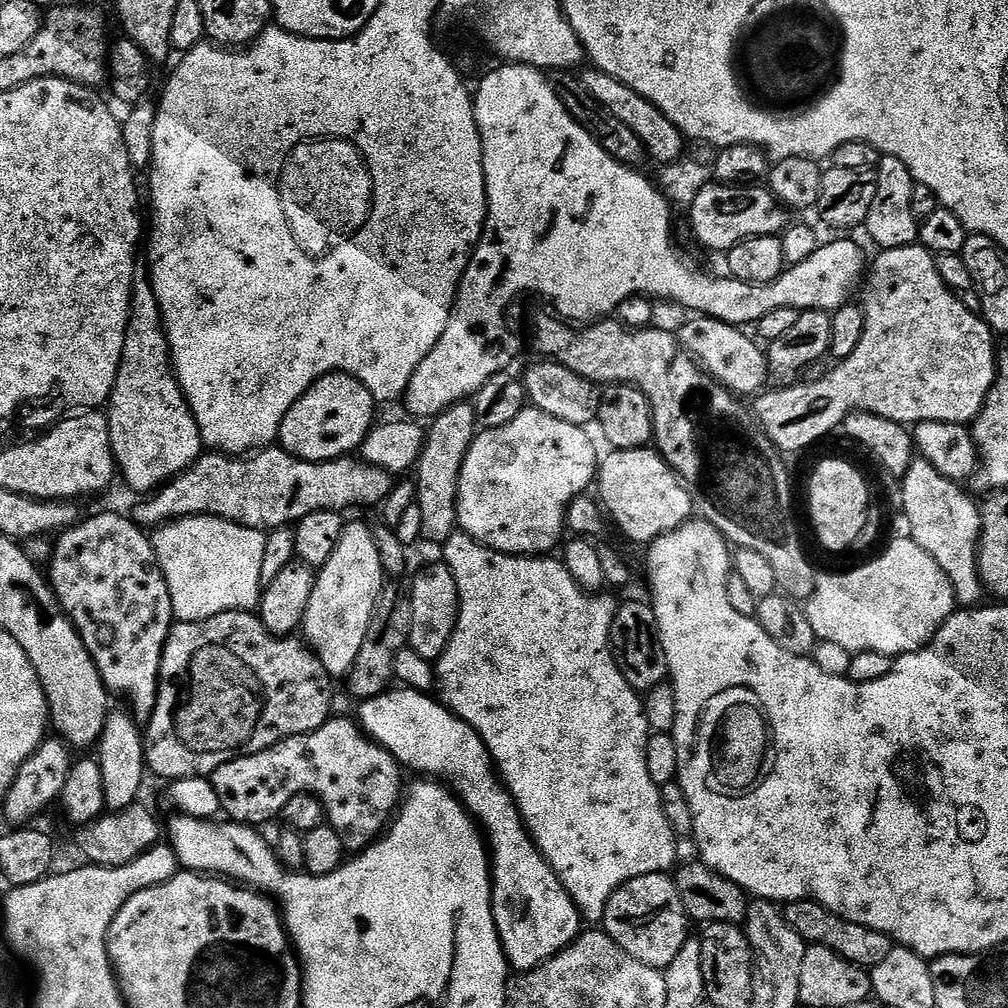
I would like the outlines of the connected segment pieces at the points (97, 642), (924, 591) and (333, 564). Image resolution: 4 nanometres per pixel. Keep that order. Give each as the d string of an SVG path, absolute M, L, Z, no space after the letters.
M100 512L89 520L83 519L55 537L52 561L46 565L46 579L62 610L80 631L86 650L94 666L98 666L98 674L109 693L113 697L125 696L137 724L147 725L154 714L162 654L174 623L170 590L149 533L131 515L123 516L120 512Z
M911 538L894 541L877 560L853 572L844 572L841 576L821 575L812 595L806 600L810 626L814 626L817 640L834 642L851 652L874 650L874 654L886 654L893 658L926 647L957 608L950 578L942 574L942 566L938 566L938 562L934 562L934 558L930 558L930 554L926 554L926 550L922 550L922 546Z
M345 523L342 538L338 538L338 546L334 546L334 554L330 554L330 562L316 572L316 585L310 594L310 606L306 606L302 625L303 639L329 676L347 677L354 666L354 658L358 658L358 650L362 650L362 638L366 638L366 630L385 587L386 573L372 528Z

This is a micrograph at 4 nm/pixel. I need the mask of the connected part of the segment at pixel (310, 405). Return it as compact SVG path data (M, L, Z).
M332 372L329 376L323 376L321 380L316 381L309 392L302 394L302 398L298 398L294 406L290 406L280 427L279 447L300 460L310 462L339 460L347 457L359 449L369 432L372 431L374 421L377 419L375 418L376 408L378 408L378 402L372 397L372 392L366 390L362 382L358 382L352 376L347 376L345 372Z

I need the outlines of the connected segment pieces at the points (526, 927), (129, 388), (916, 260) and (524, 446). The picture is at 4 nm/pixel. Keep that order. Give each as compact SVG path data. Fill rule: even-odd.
M403 686L363 701L359 708L358 723L366 735L397 757L407 771L421 772L421 777L435 778L451 788L482 826L492 870L492 913L509 965L517 973L531 972L568 947L582 931L580 912L532 841L478 730L455 716L439 699Z
M137 275L136 281L132 283L132 301L130 302L130 312L128 313L128 329L126 330L126 342L122 346L122 362L116 375L116 385L112 391L112 396L106 405L106 415L108 417L108 429L110 430L110 442L112 443L112 456L116 460L116 467L119 475L124 475L124 480L139 494L151 494L156 489L168 483L178 474L182 474L189 466L202 454L204 440L200 437L200 427L194 418L192 408L188 404L188 399L184 396L184 391L180 389L180 381L176 379L176 370L172 367L172 353L168 350L168 335L164 332L164 320L160 317L160 307L158 298L152 289L152 281L147 275Z
M919 242L905 248L886 248L879 255L880 257L873 264L871 261L870 271L867 273L866 283L862 288L862 296L864 292L864 300L862 299L864 333L862 334L862 342L858 342L858 350L854 350L854 354L850 354L850 358L829 367L826 378L822 379L822 382L792 382L787 386L773 387L773 392L765 391L755 397L755 400L757 399L756 408L754 407L755 419L762 425L765 434L770 438L770 442L774 442L774 446L779 448L781 453L800 452L803 448L818 443L823 436L830 435L835 428L837 431L843 425L845 418L854 412L869 412L905 426L915 426L922 422L954 422L955 424L971 425L982 410L982 406L994 386L996 365L998 363L997 337L992 329L988 327L984 317L966 310L964 303L948 289L946 282L942 282L942 274L938 274L936 269L936 256Z
M526 407L522 410L522 414L518 414L518 418L514 418L514 422L510 422L507 426L498 426L497 428L485 428L474 438L474 442L470 446L470 454L466 454L466 458L462 462L462 474L458 482L458 528L459 531L466 533L470 538L474 538L482 546L486 546L495 552L501 552L507 556L530 556L533 558L543 557L551 548L559 549L562 544L560 535L566 532L566 514L568 513L568 504L574 498L585 495L589 491L588 488L597 483L598 480L598 455L596 456L596 448L592 445L592 440L588 437L589 433L585 429L574 426L570 422L561 422L559 418L550 418L550 414L546 414L542 410L534 407Z

